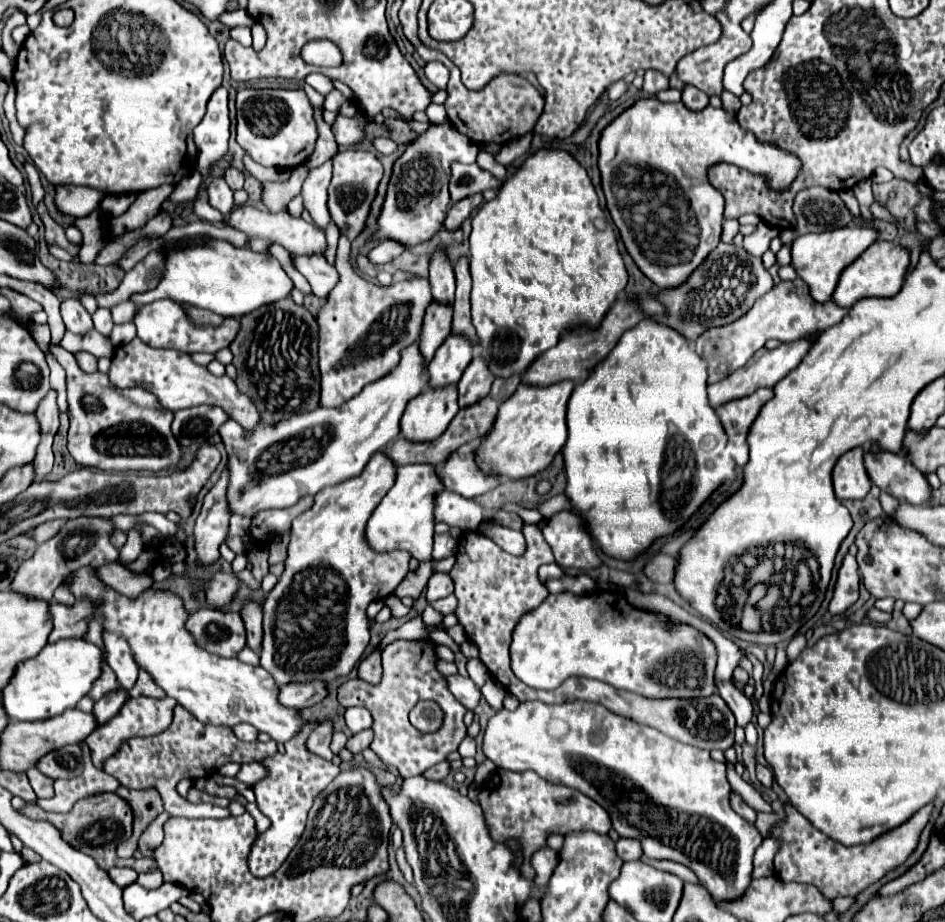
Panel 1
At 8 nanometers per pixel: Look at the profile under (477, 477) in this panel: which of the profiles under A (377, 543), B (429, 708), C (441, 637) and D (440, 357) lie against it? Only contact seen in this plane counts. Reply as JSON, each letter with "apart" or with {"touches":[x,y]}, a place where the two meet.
{"A":{"touches":[441,477]},"B":"apart","C":"apart","D":"apart"}

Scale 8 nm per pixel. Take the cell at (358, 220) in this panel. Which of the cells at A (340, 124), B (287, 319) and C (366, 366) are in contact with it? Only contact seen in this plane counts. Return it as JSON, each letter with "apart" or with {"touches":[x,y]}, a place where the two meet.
{"A":{"touches":[351,146]},"B":"apart","C":{"touches":[346,236]}}

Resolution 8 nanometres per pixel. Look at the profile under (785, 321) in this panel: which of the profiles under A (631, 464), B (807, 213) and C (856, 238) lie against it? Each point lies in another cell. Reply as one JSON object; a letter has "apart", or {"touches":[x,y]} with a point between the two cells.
{"A":{"touches":[704,360]},"B":"apart","C":{"touches":[810,293]}}

